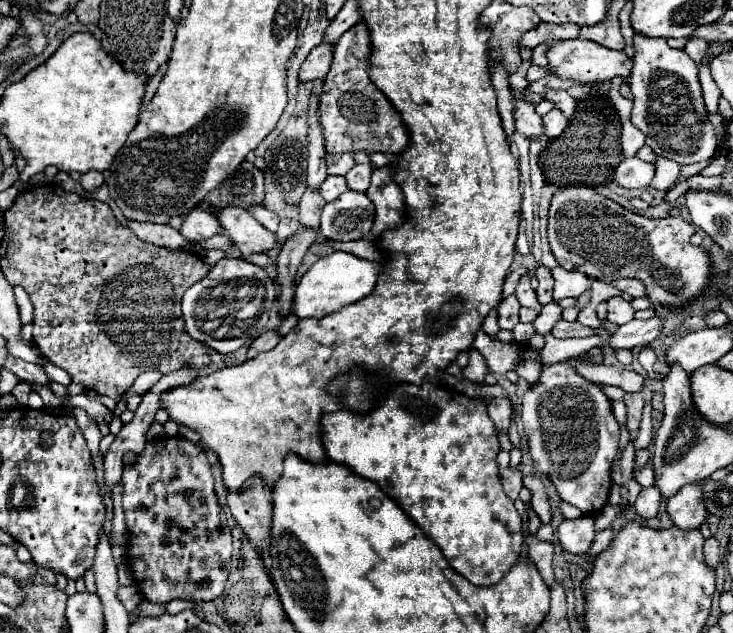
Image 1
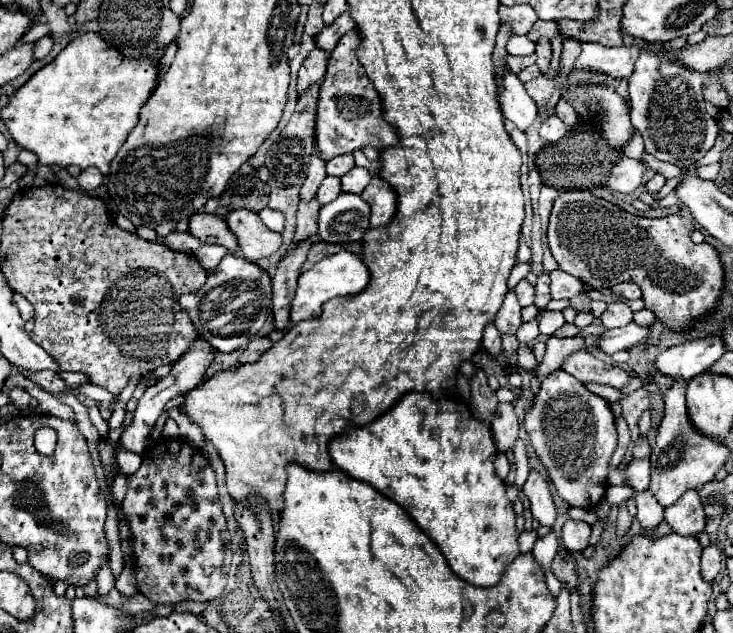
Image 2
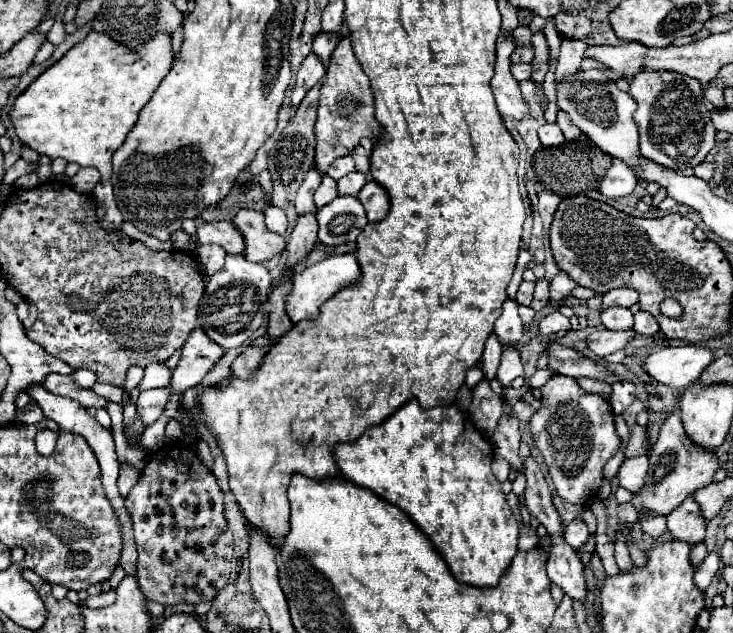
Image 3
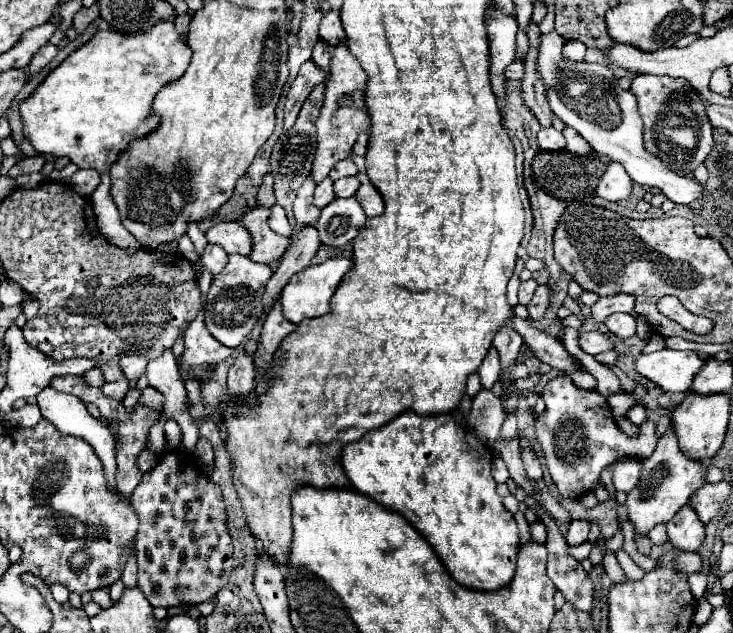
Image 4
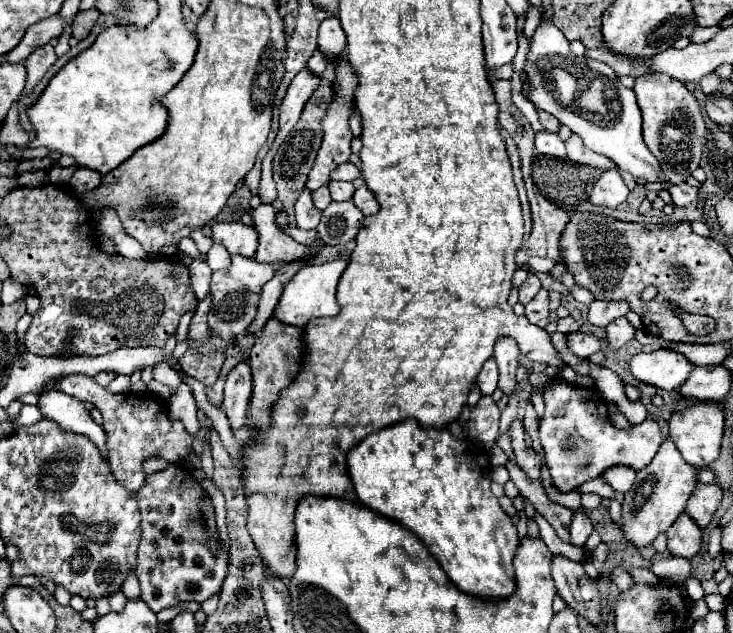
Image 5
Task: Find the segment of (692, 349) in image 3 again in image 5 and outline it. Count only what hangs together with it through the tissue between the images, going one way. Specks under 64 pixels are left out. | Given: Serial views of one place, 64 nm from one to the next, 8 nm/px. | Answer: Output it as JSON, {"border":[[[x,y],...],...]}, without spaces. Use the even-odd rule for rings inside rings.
{"border":[[[664,348],[650,354],[640,352],[630,360],[630,372],[638,382],[662,390],[678,390],[692,370],[694,364],[690,364],[682,354]]]}

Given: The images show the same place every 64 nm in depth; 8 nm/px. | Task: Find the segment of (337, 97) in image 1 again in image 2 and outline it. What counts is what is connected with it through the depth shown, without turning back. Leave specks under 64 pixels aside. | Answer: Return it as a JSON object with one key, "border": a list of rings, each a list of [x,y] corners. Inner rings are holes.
{"border":[[[356,30],[344,34],[336,48],[330,52],[328,70],[320,86],[318,114],[316,114],[316,148],[324,162],[340,154],[350,154],[358,148],[372,146],[376,150],[394,146],[398,142],[396,132],[380,114],[380,96],[368,80],[362,64],[356,58],[360,36]]]}

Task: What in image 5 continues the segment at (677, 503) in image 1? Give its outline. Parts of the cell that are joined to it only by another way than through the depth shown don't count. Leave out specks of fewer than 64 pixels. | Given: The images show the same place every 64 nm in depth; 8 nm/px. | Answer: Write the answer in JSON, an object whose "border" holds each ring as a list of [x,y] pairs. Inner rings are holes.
{"border":[[[682,514],[666,532],[668,552],[672,556],[692,560],[702,546],[702,530],[692,522],[690,516]]]}

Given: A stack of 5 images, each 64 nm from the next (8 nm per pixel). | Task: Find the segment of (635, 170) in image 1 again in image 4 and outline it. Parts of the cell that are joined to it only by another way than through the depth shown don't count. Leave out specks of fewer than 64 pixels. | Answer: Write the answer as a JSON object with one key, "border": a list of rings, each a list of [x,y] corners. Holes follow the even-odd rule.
{"border":[[[610,162],[608,170],[598,180],[598,186],[594,192],[596,192],[596,196],[600,196],[608,202],[620,202],[620,200],[626,200],[630,196],[632,180],[624,172],[624,168],[620,168],[620,164]]]}

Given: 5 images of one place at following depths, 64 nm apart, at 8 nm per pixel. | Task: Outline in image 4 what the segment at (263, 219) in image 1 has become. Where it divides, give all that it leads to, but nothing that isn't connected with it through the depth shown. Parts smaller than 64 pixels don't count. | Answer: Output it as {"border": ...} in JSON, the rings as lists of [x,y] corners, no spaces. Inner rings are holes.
{"border":[[[278,204],[272,206],[272,214],[270,214],[268,224],[270,224],[270,228],[272,228],[274,232],[278,232],[278,234],[282,234],[282,236],[294,236],[294,234],[296,234],[294,228],[290,226],[288,218],[286,218],[284,208],[280,208]]]}

